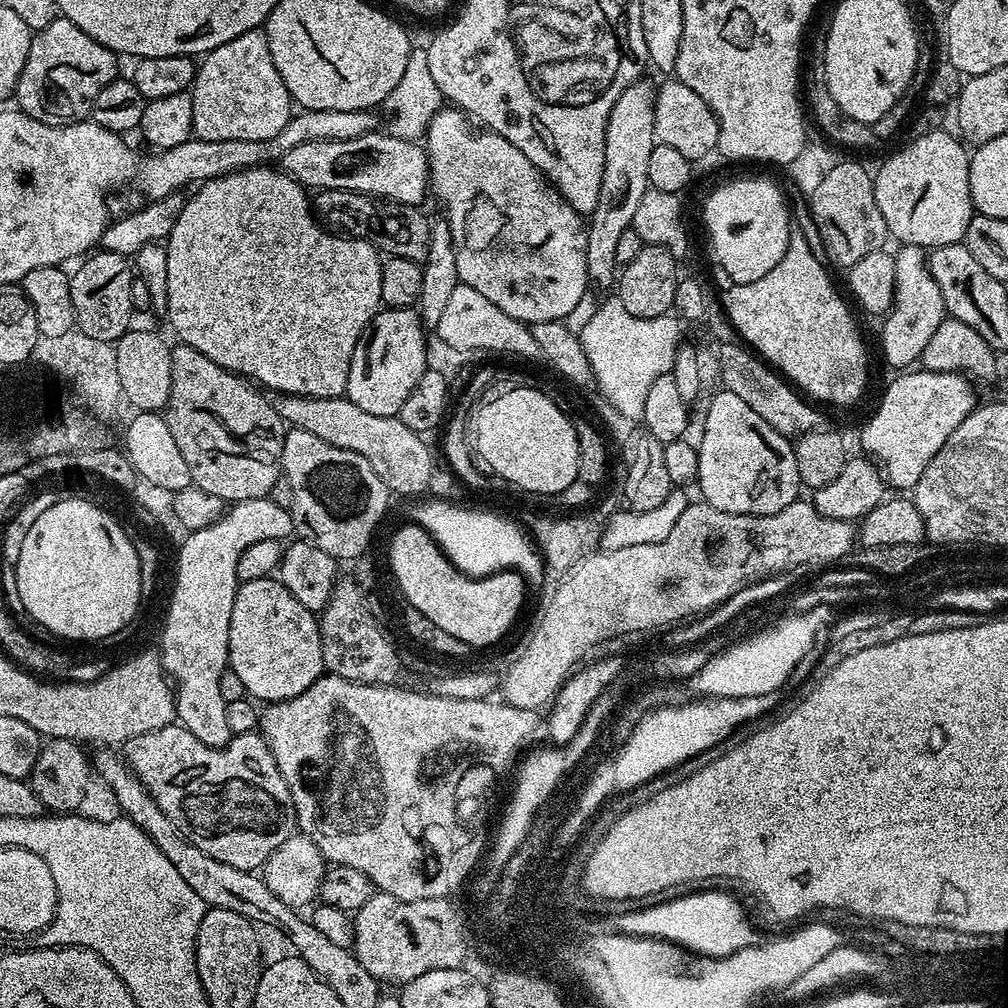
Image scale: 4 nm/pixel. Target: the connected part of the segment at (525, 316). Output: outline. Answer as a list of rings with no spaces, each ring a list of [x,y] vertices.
[[[444,106],[441,107],[438,115],[428,123],[426,133],[430,192],[433,197],[436,195],[438,199],[444,200],[444,208],[448,211],[446,219],[452,231],[460,283],[466,286],[474,286],[474,290],[478,290],[478,294],[482,294],[482,298],[490,298],[490,302],[494,302],[494,306],[498,306],[498,310],[510,314],[510,318],[520,321],[521,325],[531,326],[540,322],[550,322],[551,320],[563,321],[570,314],[570,310],[578,305],[578,300],[582,298],[584,292],[589,291],[590,288],[588,271],[586,270],[588,233],[585,221],[582,219],[581,213],[571,208],[565,202],[563,196],[549,184],[544,173],[536,169],[534,162],[530,162],[530,158],[526,158],[526,154],[522,154],[522,150],[518,150],[518,146],[506,142],[506,138],[502,138],[496,132],[487,130],[472,132],[471,126],[473,127],[466,119],[465,113],[461,112],[459,108]]]

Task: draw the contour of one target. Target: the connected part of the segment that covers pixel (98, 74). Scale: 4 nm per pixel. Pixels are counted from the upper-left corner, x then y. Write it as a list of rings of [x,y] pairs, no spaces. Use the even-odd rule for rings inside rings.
[[[57,16],[49,26],[39,29],[31,40],[26,66],[14,93],[17,107],[36,121],[48,125],[77,123],[91,113],[99,90],[117,79],[117,55],[98,43],[91,33]]]

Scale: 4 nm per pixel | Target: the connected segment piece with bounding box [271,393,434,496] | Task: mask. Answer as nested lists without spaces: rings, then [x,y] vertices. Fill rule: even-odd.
[[[275,393],[271,397],[271,402],[275,413],[282,417],[287,425],[308,430],[310,434],[317,435],[318,438],[322,438],[324,442],[328,442],[332,446],[350,449],[355,453],[362,454],[374,466],[375,473],[382,478],[391,493],[410,496],[424,491],[429,486],[434,472],[432,452],[423,441],[425,439],[419,433],[405,426],[399,420],[399,417],[367,413],[366,410],[355,406],[354,402],[350,402],[347,396],[331,396],[330,398],[318,399],[316,396],[294,396]]]

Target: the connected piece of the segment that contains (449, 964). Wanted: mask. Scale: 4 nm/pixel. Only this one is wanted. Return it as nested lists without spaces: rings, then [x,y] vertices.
[[[373,891],[370,902],[356,909],[351,921],[352,939],[354,941],[355,956],[379,982],[389,980],[396,986],[403,986],[409,980],[418,978],[432,970],[446,970],[459,968],[464,964],[464,955],[468,952],[470,932],[464,929],[464,916],[452,905],[451,899],[419,900],[418,902],[402,902],[390,894]]]

